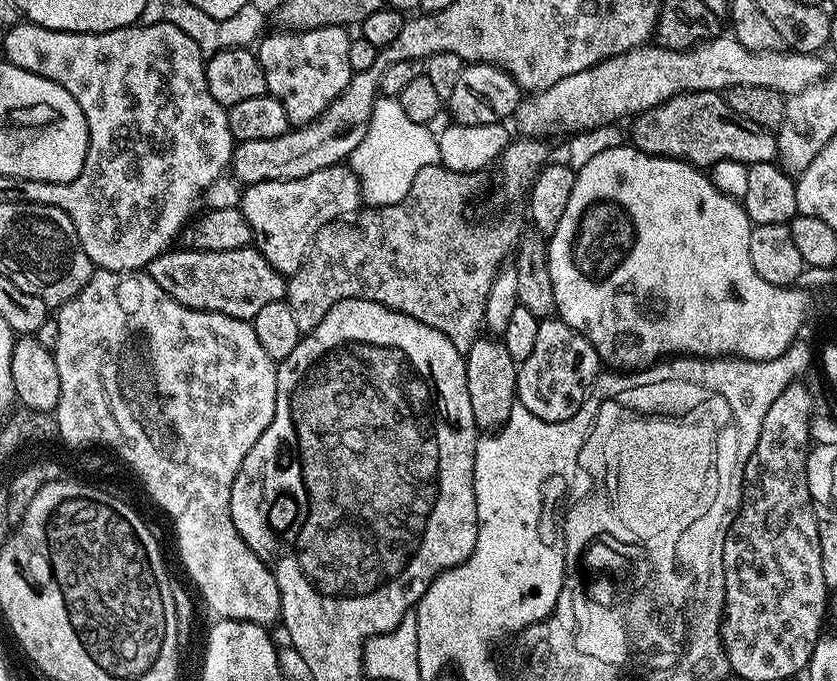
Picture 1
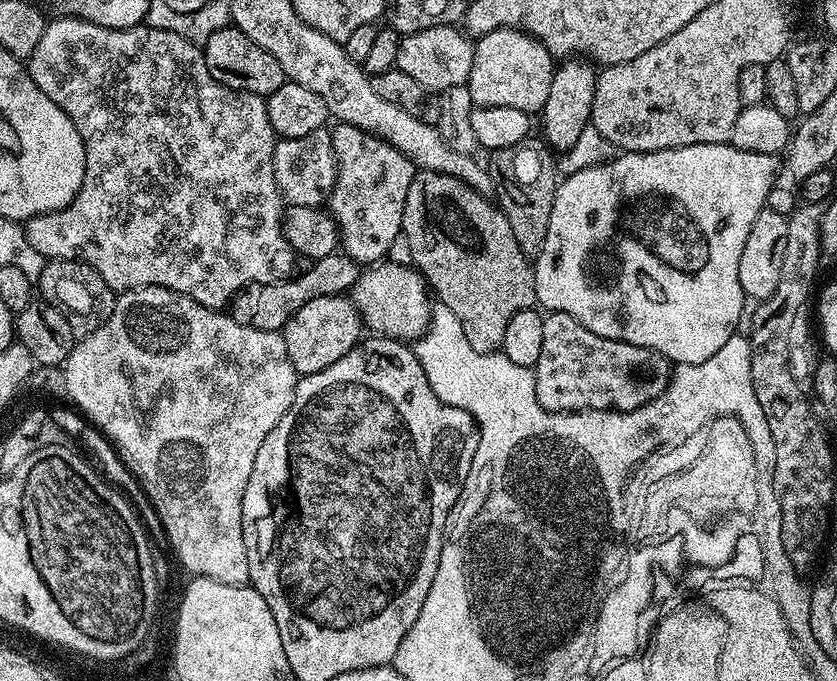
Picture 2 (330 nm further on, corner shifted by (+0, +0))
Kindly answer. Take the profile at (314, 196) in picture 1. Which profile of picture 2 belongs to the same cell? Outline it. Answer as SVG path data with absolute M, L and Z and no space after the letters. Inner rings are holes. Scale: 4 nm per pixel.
M337 123L335 127L331 135L336 152L336 181L326 208L339 228L339 243L344 255L361 266L372 266L393 251L394 238L404 227L406 190L410 190L410 182L418 169L398 149L390 146L390 142L371 136L358 126Z

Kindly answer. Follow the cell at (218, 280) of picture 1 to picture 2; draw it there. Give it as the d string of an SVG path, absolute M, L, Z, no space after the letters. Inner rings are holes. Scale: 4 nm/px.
M340 250L330 253L328 257L311 261L307 266L309 268L305 272L297 271L287 280L261 284L255 289L256 301L252 304L252 317L250 317L253 328L267 332L280 332L286 326L288 319L298 310L302 310L302 306L306 306L306 302L314 302L314 298L351 293L354 282L360 277L362 271L361 265L345 256Z

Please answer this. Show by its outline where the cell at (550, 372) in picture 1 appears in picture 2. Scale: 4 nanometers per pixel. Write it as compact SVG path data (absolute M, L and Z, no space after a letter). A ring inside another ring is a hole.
M548 312L542 322L542 354L535 366L536 397L547 412L633 412L658 398L667 389L673 365L662 355L642 346L602 338L570 314Z

